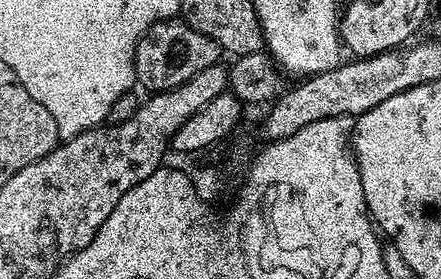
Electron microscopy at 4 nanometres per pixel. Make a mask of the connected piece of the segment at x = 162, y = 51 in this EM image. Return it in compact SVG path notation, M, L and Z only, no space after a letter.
M179 18L159 20L137 42L136 84L140 88L149 88L147 91L152 94L168 92L172 88L180 88L191 76L221 63L221 60L222 50L214 38L198 34L198 30Z

